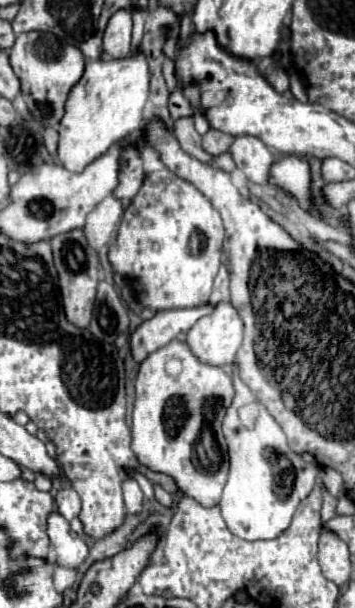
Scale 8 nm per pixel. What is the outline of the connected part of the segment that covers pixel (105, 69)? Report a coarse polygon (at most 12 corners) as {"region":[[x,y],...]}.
{"region":[[140,47],[90,59],[60,121],[68,171],[144,123],[152,71]]}

